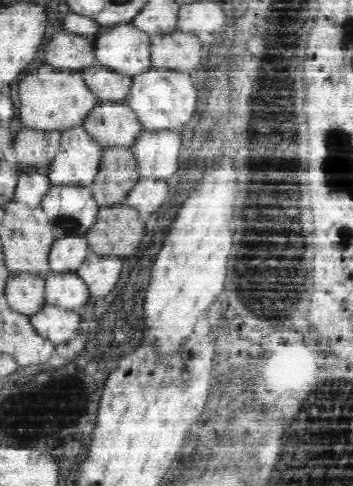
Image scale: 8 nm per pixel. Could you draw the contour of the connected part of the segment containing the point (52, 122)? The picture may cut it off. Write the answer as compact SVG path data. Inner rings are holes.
M41 66L25 76L17 85L19 91L19 118L23 129L41 132L64 131L84 124L99 100L85 84L81 71L62 71Z

